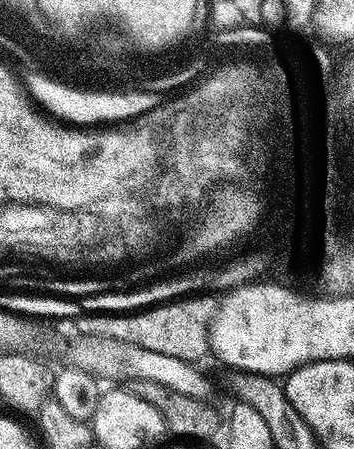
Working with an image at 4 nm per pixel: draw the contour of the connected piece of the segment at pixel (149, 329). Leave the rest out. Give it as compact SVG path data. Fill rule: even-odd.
M190 294L138 311L79 314L74 317L73 324L79 336L100 336L117 342L129 342L145 350L157 350L157 354L169 354L169 358L199 362L209 352L207 338L216 303L214 295Z

